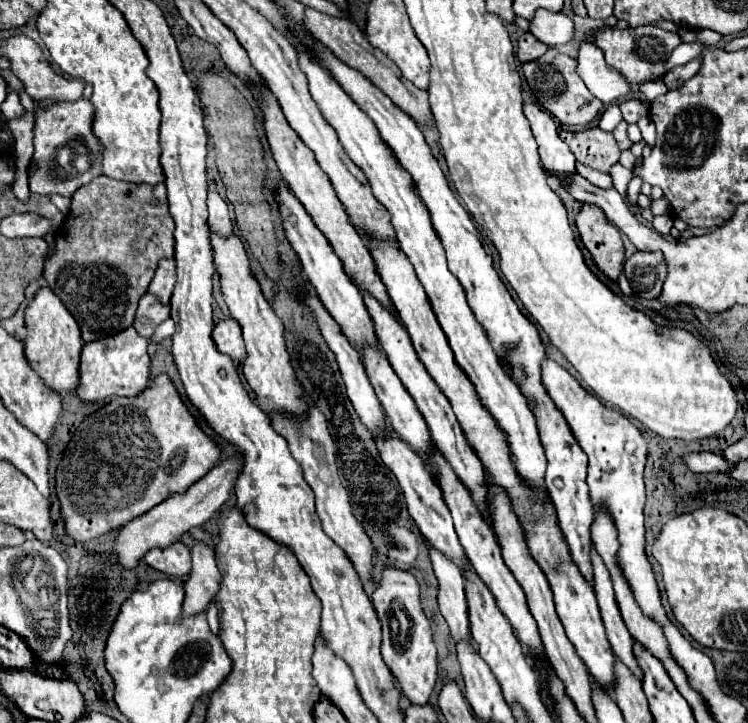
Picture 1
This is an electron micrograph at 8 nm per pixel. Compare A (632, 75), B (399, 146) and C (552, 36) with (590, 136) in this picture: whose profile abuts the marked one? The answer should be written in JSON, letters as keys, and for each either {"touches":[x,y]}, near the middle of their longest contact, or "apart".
{"A":"apart","B":"apart","C":"apart"}

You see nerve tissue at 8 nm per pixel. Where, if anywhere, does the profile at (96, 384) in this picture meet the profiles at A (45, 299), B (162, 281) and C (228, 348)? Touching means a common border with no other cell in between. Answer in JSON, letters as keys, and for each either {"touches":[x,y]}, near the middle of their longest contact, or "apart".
{"A":{"touches":[78,367]},"B":"apart","C":"apart"}

